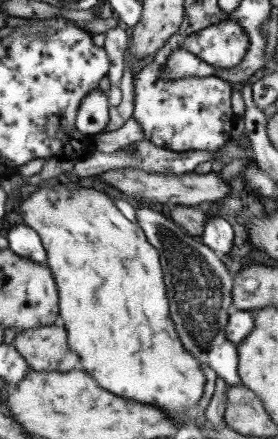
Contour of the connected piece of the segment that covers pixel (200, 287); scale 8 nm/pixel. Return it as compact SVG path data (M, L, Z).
M138 201L134 208L136 223L141 227L147 242L157 249L163 271L163 284L169 306L170 320L183 347L200 363L210 367L228 386L239 386L241 379L236 372L237 348L225 338L227 309L231 305L233 278L221 263L220 256L199 239L188 235L170 218L161 214L151 204Z

